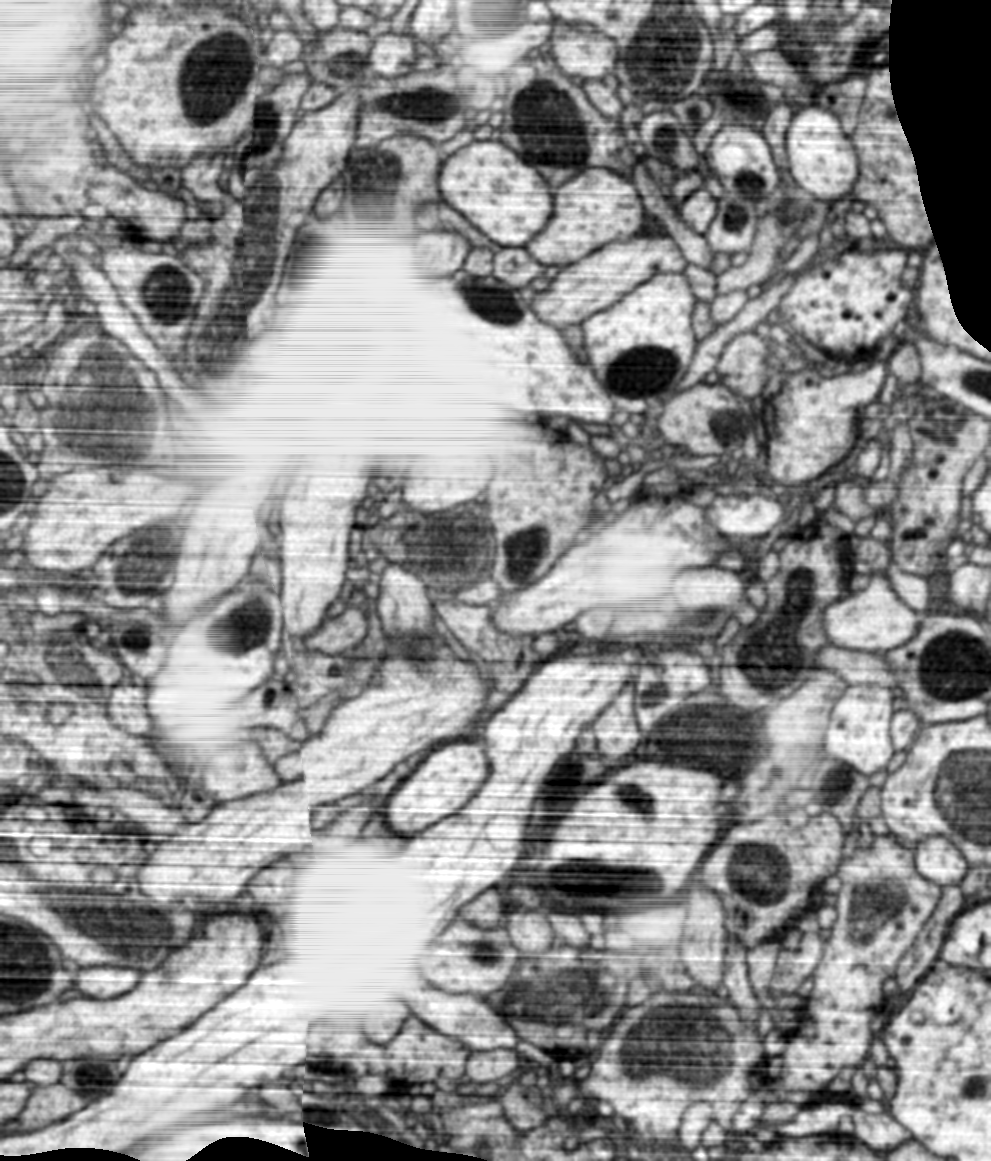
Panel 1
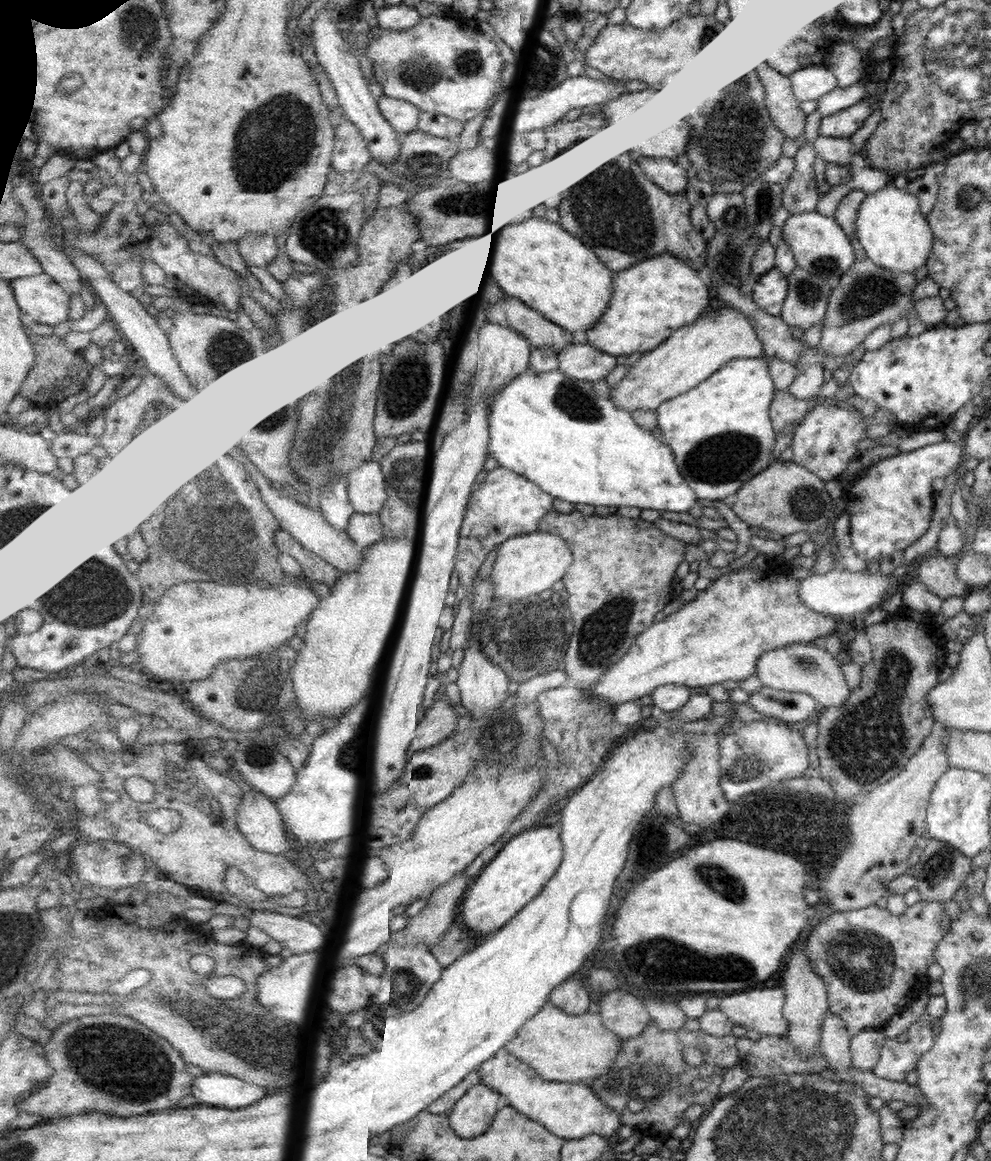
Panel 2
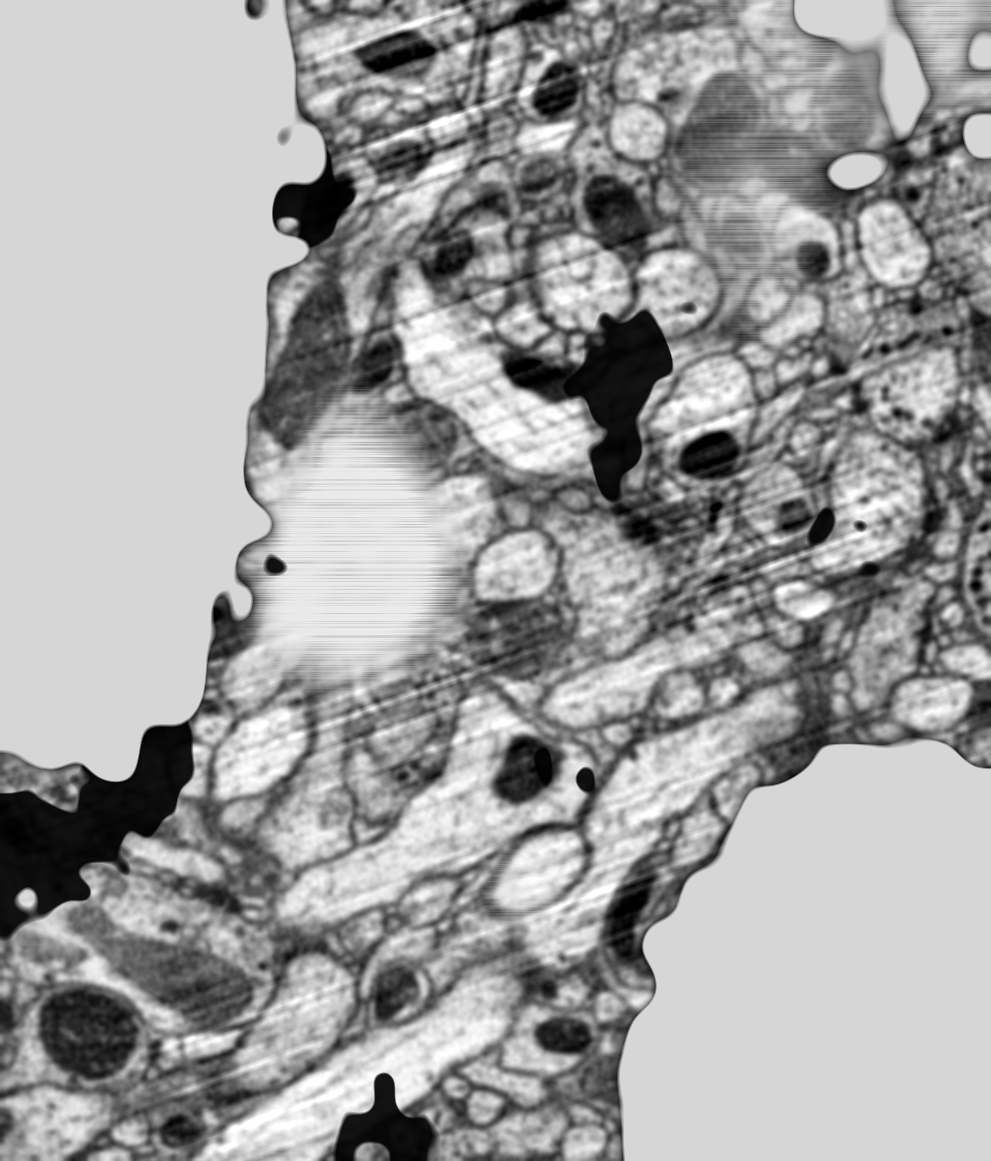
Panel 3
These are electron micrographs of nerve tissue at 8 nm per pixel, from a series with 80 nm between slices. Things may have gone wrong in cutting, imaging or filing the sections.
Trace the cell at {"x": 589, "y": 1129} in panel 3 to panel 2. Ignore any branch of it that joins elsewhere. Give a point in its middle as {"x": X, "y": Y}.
{"x": 575, "y": 1153}

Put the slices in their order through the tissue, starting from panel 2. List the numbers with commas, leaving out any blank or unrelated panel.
2, 1, 3

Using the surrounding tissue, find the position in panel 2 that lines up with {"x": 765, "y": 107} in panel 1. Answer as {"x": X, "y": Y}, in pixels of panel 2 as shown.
{"x": 840, "y": 192}

